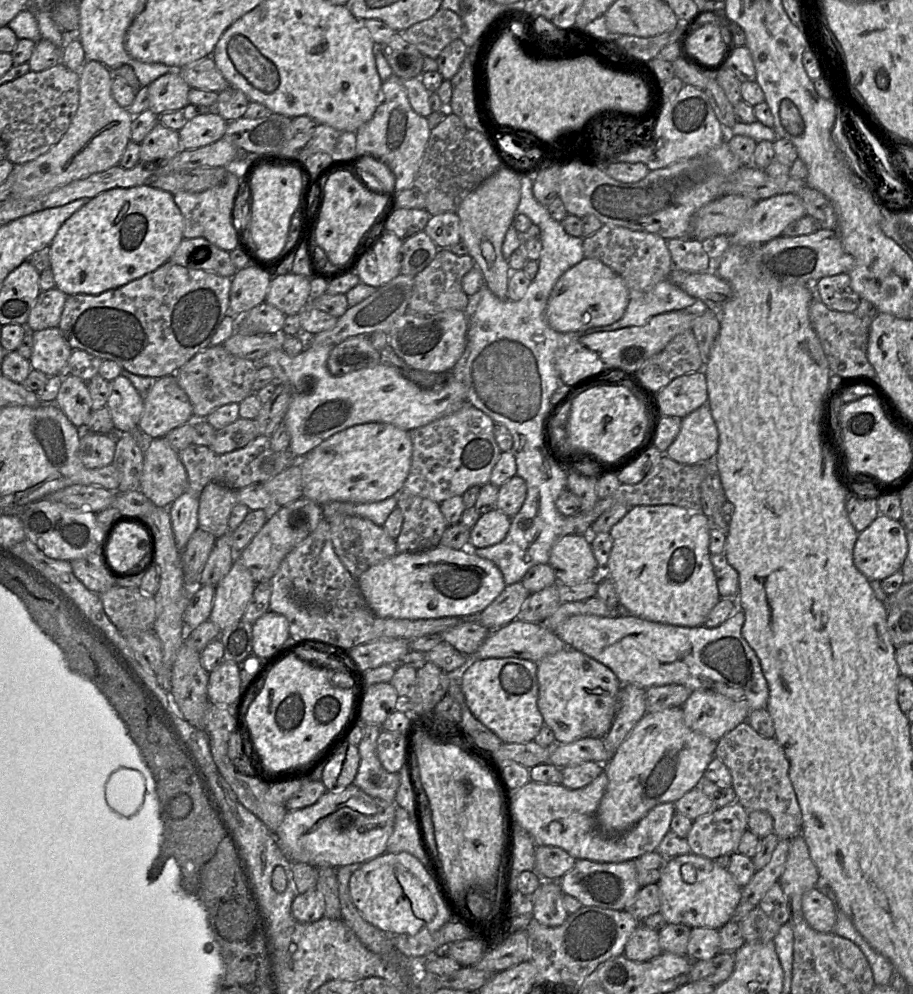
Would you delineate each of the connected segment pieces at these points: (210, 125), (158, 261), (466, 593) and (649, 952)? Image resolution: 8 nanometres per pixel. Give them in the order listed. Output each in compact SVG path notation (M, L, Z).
M215 110L187 120L178 131L181 148L197 149L220 140L225 135L227 124Z
M151 185L113 188L100 193L74 212L57 231L50 244L50 269L55 288L67 296L99 295L124 286L168 262L182 241L184 218L170 192Z
M438 545L429 550L422 552L397 553L393 557L384 559L379 563L369 567L357 578L360 590L371 608L371 610L379 617L394 618L394 619L436 619L442 617L476 617L482 610L484 610L506 587L503 576L499 568L490 560L481 558L471 552L469 548L454 550L449 547Z
M642 924L632 933L624 949L625 957L636 962L649 961L661 953L659 932Z

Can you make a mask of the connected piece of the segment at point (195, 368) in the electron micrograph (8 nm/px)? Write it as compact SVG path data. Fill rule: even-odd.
M223 345L209 346L197 353L176 373L180 387L188 395L193 407L194 421L206 419L215 409L230 403L241 403L254 394L253 382L257 367L251 360L243 359L229 353Z

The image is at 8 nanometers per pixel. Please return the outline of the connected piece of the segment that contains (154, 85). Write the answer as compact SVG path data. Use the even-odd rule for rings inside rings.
M171 70L158 77L148 86L149 110L159 117L171 111L183 110L188 104L191 87L178 70Z

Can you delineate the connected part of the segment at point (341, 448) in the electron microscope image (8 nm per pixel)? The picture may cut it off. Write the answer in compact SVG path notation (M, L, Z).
M377 422L349 427L324 440L300 459L303 497L324 505L331 501L377 502L398 495L409 475L412 453L408 431Z

